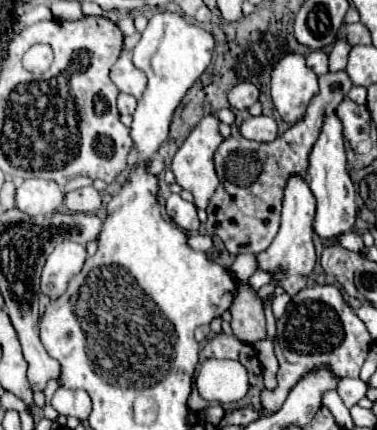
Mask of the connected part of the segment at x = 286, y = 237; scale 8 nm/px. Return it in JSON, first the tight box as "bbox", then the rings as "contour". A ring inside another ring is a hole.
{"bbox":[258,174,316,296],"contour":[[[292,174],[286,182],[284,188],[284,198],[282,198],[282,224],[280,230],[276,234],[276,238],[272,240],[272,244],[268,246],[268,250],[258,254],[258,262],[262,270],[276,270],[278,266],[286,268],[284,278],[276,276],[274,284],[282,286],[290,296],[298,294],[306,284],[308,284],[308,274],[314,268],[314,244],[312,244],[312,216],[316,212],[316,198],[312,196],[308,182],[304,176],[300,174]]]}

